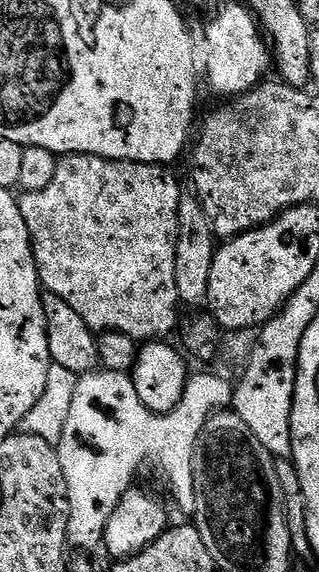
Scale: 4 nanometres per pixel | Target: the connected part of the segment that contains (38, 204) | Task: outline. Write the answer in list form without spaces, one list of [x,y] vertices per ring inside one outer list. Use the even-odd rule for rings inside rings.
[[[96,155],[62,156],[57,165],[57,173],[53,173],[53,181],[49,181],[46,189],[29,191],[18,196],[21,217],[25,217],[25,225],[29,229],[31,248],[35,254],[35,264],[39,270],[42,290],[61,297],[61,301],[69,301],[69,305],[73,305],[73,310],[80,315],[81,321],[88,323],[96,333],[116,331],[125,333],[136,341],[159,341],[167,337],[174,327],[176,330],[181,319],[181,314],[179,315],[181,304],[177,293],[177,233],[179,232],[179,202],[183,194],[171,169],[158,163],[130,163]]]

